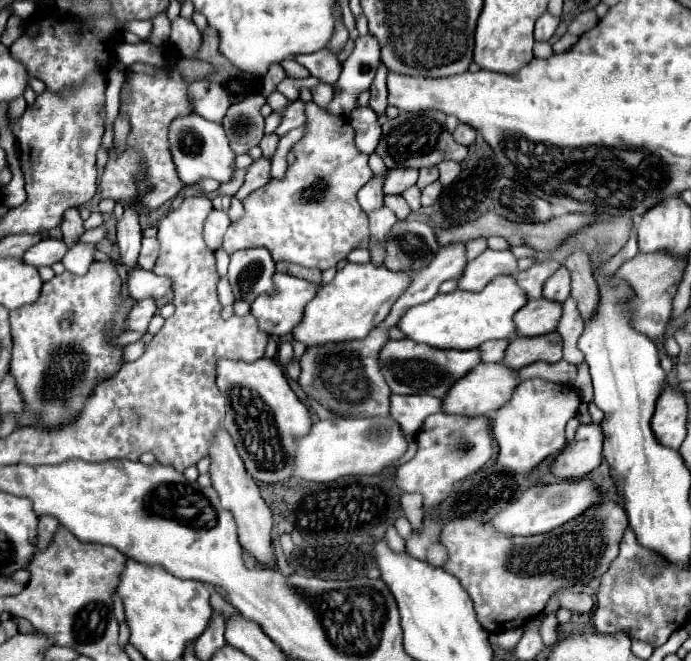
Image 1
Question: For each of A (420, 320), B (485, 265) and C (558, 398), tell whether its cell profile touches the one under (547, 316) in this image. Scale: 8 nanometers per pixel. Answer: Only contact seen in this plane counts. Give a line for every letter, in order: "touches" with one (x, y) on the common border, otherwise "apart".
A: touches (513, 319)
B: apart
C: apart

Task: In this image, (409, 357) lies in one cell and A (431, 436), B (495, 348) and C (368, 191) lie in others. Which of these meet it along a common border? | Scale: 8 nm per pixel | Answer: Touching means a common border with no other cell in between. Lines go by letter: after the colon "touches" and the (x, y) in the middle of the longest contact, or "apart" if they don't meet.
A: apart
B: touches (479, 354)
C: apart

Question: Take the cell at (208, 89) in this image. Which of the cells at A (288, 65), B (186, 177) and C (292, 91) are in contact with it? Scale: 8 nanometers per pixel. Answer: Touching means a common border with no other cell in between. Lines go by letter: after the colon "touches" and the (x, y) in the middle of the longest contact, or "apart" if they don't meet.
A: apart
B: touches (205, 117)
C: apart

